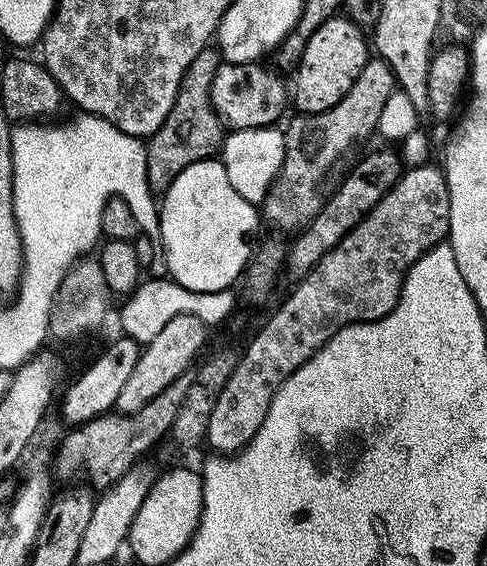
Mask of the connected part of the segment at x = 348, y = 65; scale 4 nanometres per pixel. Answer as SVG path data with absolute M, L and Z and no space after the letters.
M329 17L314 34L304 40L304 52L298 56L294 67L296 87L294 83L290 91L290 99L297 112L306 115L322 113L338 105L338 101L350 93L350 85L358 81L358 73L362 73L369 61L370 43L364 40L365 32L360 24L353 23L347 17L336 18Z

